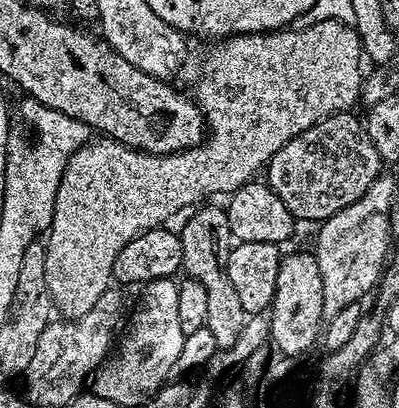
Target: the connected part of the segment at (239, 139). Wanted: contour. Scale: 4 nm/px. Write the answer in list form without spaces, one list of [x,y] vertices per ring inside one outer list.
[[[326,19],[325,21],[299,25],[294,29],[264,31],[258,35],[228,37],[216,42],[208,49],[207,56],[203,59],[203,72],[199,75],[199,84],[196,85],[195,92],[193,92],[193,98],[203,111],[206,126],[209,128],[209,134],[199,146],[190,147],[187,151],[178,151],[172,155],[151,155],[147,151],[137,151],[134,147],[127,147],[124,143],[116,143],[114,139],[106,137],[95,137],[84,143],[81,149],[77,149],[77,153],[73,153],[73,157],[69,157],[65,173],[61,177],[57,189],[51,225],[45,235],[45,279],[48,281],[54,310],[59,315],[60,313],[63,314],[60,316],[71,321],[90,316],[93,305],[97,305],[99,298],[112,286],[113,261],[117,261],[117,255],[121,253],[121,249],[125,249],[125,245],[129,245],[129,241],[133,241],[133,237],[137,237],[142,231],[148,231],[151,227],[166,224],[168,222],[167,218],[170,215],[177,214],[178,211],[184,210],[183,212],[186,212],[188,209],[194,208],[196,204],[203,201],[198,201],[198,199],[203,199],[206,195],[230,196],[232,191],[236,191],[237,188],[244,187],[246,183],[252,182],[258,176],[255,174],[258,171],[260,174],[270,163],[272,157],[277,153],[277,149],[285,146],[290,139],[305,133],[305,129],[317,125],[325,117],[338,115],[340,111],[351,111],[354,108],[354,103],[358,104],[361,99],[365,78],[363,63],[365,64],[365,52],[363,44],[359,41],[359,34],[350,22],[341,19]]]

